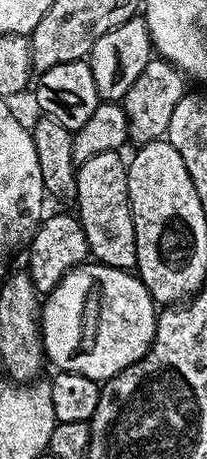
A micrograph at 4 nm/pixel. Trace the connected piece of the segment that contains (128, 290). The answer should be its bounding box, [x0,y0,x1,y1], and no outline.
[41,262,159,382]

